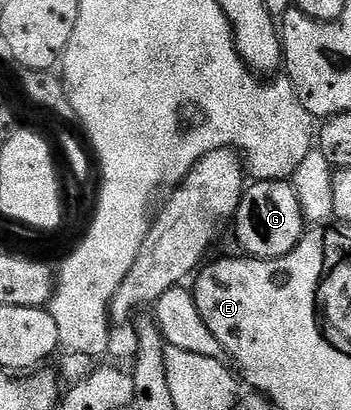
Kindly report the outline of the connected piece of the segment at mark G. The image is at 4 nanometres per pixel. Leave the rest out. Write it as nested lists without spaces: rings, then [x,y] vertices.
[[[280,179],[251,182],[242,194],[232,225],[239,245],[246,250],[243,252],[256,259],[279,259],[292,253],[308,227],[293,182]]]

